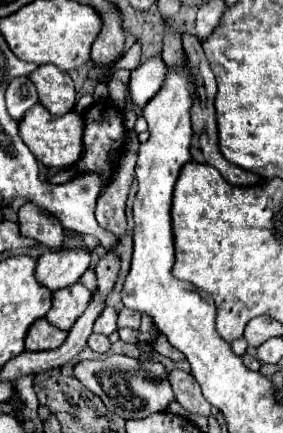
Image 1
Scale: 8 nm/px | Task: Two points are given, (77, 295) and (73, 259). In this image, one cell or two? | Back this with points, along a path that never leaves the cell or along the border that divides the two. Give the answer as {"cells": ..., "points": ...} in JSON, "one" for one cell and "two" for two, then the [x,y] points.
{"cells":"two","points":[[52,293],[54,293],[56,290],[61,290],[62,288],[72,287],[72,284],[80,283]]}

